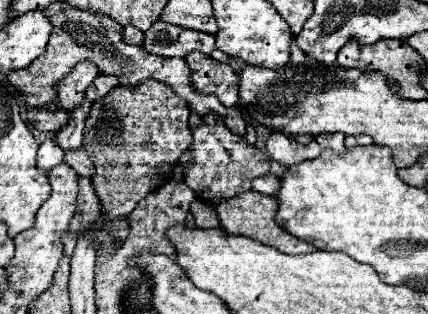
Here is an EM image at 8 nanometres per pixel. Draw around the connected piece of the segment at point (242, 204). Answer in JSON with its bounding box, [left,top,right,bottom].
[213,192,315,254]

